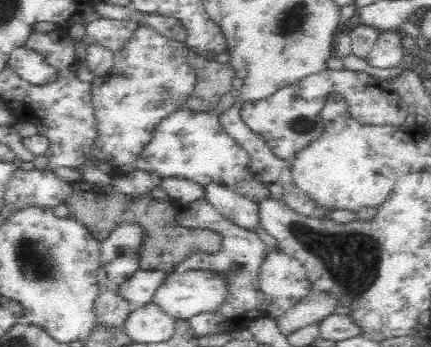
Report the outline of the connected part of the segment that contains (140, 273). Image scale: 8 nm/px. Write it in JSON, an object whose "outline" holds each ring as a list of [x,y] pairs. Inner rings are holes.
{"outline":[[[136,270],[126,281],[114,285],[116,293],[128,302],[130,311],[152,302],[154,292],[159,288],[168,271]]]}

